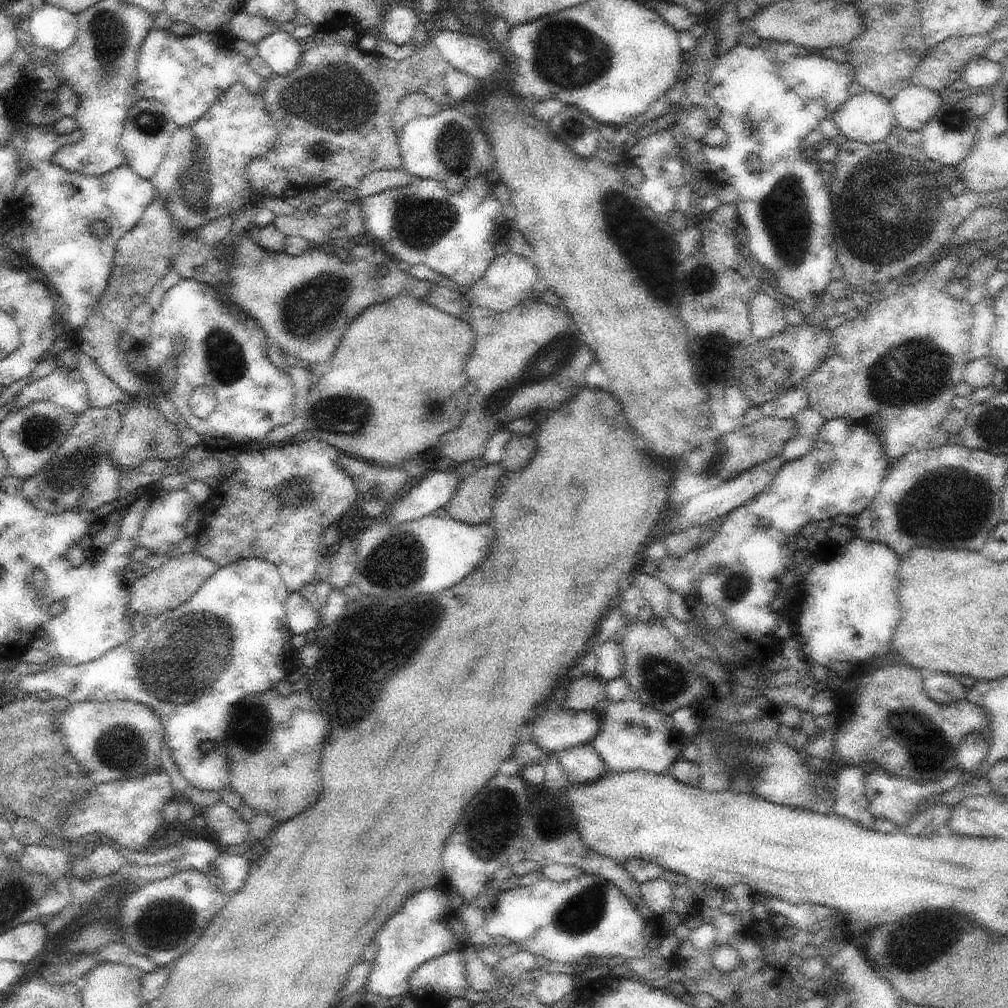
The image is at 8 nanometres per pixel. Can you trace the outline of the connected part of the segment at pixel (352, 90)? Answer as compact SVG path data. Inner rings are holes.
M340 39L334 44L314 45L304 53L300 70L286 76L275 74L265 86L263 94L266 110L278 130L278 142L268 154L254 158L249 164L249 180L255 195L282 198L286 189L313 191L322 185L327 186L332 180L342 181L345 188L356 189L362 178L372 171L402 170L404 160L400 152L399 135L394 132L391 121L400 101L407 94L421 92L443 107L461 107L464 103L462 100L474 96L478 90L480 99L491 89L485 82L449 64L432 41L420 48L415 46L414 53L403 61L389 59L381 53L364 52L356 43L344 44Z

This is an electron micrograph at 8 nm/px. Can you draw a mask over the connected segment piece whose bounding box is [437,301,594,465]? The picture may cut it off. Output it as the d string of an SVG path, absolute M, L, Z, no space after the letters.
M532 301L516 306L509 312L498 313L479 305L470 305L461 320L474 330L474 349L465 363L465 372L477 390L469 398L469 408L460 427L444 434L437 447L440 457L449 458L456 465L482 458L488 440L512 421L526 418L542 408L549 411L560 408L564 400L572 398L572 394L586 384L586 370L594 362L592 350L582 342L578 326L564 308L552 308L544 302Z

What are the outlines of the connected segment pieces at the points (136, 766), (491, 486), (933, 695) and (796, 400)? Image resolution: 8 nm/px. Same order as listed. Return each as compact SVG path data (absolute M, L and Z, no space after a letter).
M77 701L57 713L53 722L56 729L62 734L69 755L83 767L85 774L96 786L118 780L142 779L161 770L160 752L166 747L164 726L160 718L148 706L140 702Z
M502 464L484 466L464 478L453 501L448 504L449 517L466 525L484 524L492 518L495 491L502 470Z
M920 669L922 686L928 697L940 705L950 705L968 697L968 688L946 673Z
M796 382L794 388L766 402L762 406L762 412L764 412L764 417L774 416L776 419L795 418L802 410L809 407L807 401L808 396L805 392L804 383Z

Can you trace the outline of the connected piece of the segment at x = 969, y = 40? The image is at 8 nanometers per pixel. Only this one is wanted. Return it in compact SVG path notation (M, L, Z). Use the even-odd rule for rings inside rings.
M986 35L952 36L928 51L918 68L912 72L910 82L934 92L949 87L952 82L962 79L966 62L984 56L993 40Z

